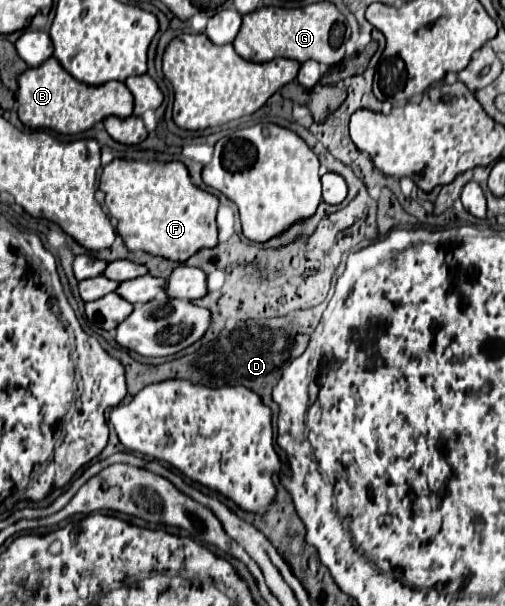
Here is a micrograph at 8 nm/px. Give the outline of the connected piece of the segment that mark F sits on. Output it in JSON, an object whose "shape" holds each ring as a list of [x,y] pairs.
{"shape":[[[113,159],[109,165],[103,167],[99,189],[105,193],[105,205],[111,213],[111,217],[117,219],[117,231],[123,237],[129,251],[143,249],[151,255],[159,255],[159,257],[165,257],[171,261],[185,263],[199,249],[217,245],[215,215],[219,209],[219,199],[207,191],[197,189],[189,179],[187,167],[179,161],[145,163],[145,161]]]}

